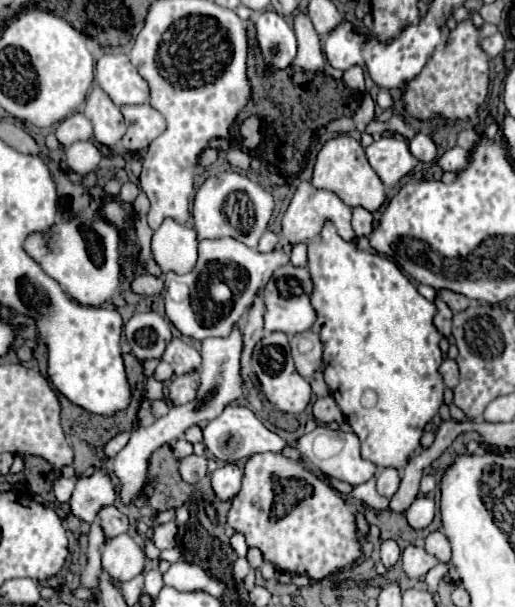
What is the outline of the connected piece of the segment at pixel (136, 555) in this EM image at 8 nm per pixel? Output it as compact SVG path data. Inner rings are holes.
M121 533L109 539L101 555L103 571L119 583L137 577L145 569L145 561L145 553L139 549L139 545L131 539L129 533Z

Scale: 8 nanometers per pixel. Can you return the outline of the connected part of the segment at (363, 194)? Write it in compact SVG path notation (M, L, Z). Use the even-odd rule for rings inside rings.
M337 135L323 145L323 149L317 153L311 183L317 189L327 189L327 191L337 193L339 199L347 203L349 207L361 205L367 211L377 211L385 201L385 189L383 189L381 179L371 169L361 143L353 139L351 135Z

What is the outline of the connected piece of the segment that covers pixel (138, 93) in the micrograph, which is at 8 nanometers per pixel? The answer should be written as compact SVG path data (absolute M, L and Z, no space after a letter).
M103 55L95 67L95 79L117 107L149 101L149 85L127 55Z

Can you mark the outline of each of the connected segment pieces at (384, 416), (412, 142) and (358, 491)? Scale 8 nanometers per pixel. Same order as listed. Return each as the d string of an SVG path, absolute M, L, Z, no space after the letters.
M325 221L319 237L309 241L307 247L307 269L313 279L311 303L317 313L311 329L321 335L323 361L327 363L323 371L325 383L345 421L361 441L361 457L377 467L397 467L401 471L419 447L425 425L443 403L445 385L439 373L443 361L439 349L441 333L433 325L437 307L417 291L391 259L357 249L357 241L341 239L329 221Z
M415 133L415 137L409 139L409 151L421 163L433 163L437 157L435 143L431 141L429 135L423 135L423 133Z
M372 477L367 483L361 483L361 485L355 485L351 495L359 501L365 501L369 507L373 509L387 509L389 505L389 499L387 497L379 497L379 493L375 489L374 478Z

